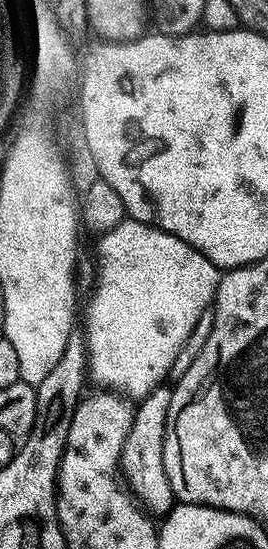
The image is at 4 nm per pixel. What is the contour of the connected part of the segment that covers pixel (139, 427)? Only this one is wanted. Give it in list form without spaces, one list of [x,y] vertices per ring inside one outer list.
[[[166,384],[159,385],[138,402],[134,408],[135,419],[125,441],[121,462],[122,474],[134,496],[145,509],[152,514],[159,513],[158,515],[170,513],[177,504],[175,492],[169,483],[169,475],[165,475],[165,459],[163,458],[170,402],[171,389]]]

